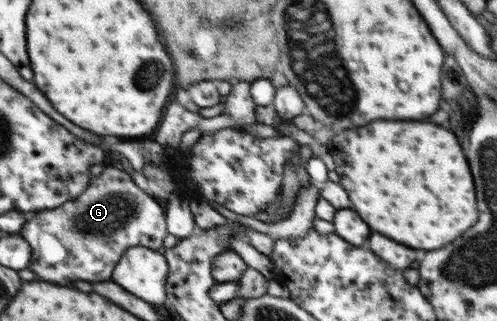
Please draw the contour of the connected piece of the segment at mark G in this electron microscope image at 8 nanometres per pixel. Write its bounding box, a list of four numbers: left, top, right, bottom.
[20,164,167,284]

